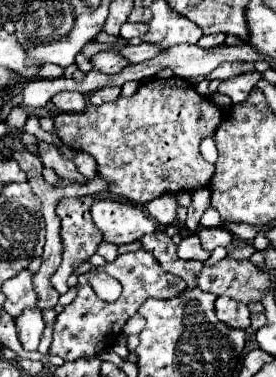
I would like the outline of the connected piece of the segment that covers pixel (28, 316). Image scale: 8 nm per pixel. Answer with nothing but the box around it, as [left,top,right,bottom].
[16,308,44,350]

